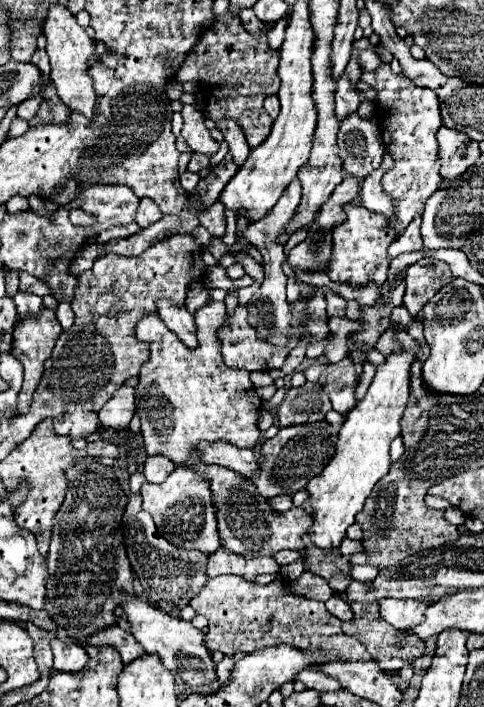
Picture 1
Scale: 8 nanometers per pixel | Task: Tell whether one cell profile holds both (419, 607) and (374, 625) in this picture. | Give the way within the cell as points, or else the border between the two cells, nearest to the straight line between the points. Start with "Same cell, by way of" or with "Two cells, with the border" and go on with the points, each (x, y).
Two cells, with the border (377, 602), (378, 612), (381, 614), (381, 617), (390, 626), (393, 626), (398, 632)

